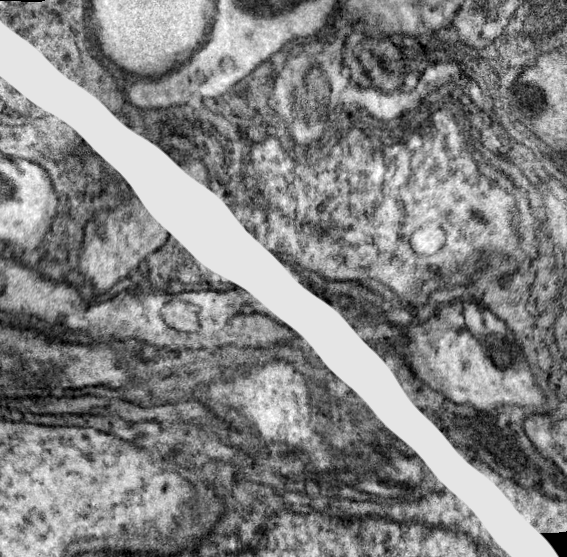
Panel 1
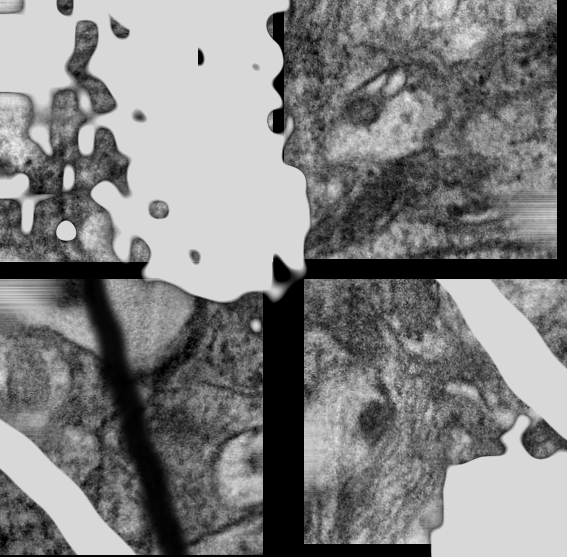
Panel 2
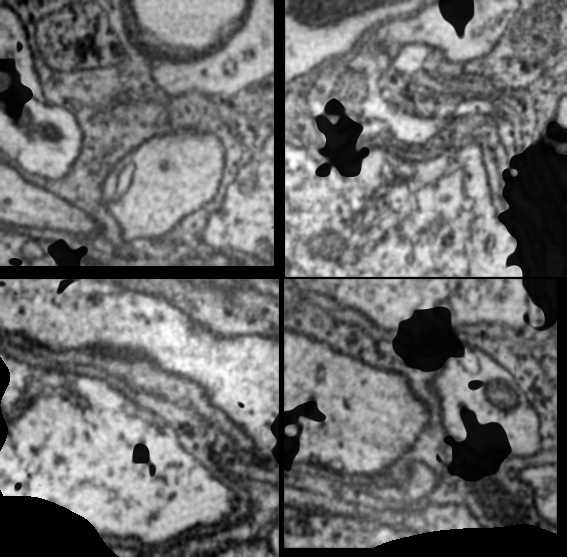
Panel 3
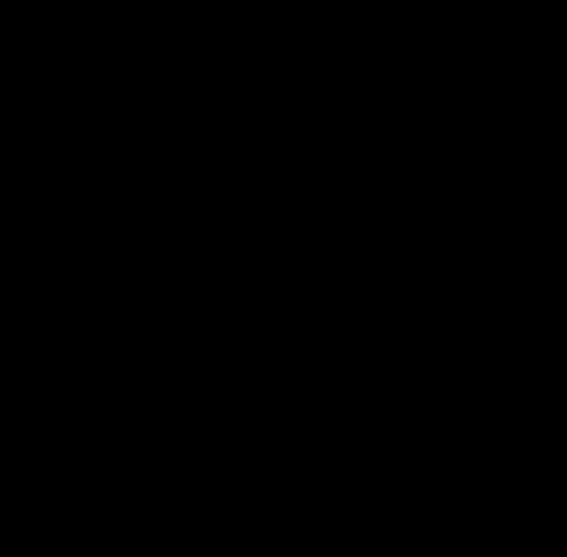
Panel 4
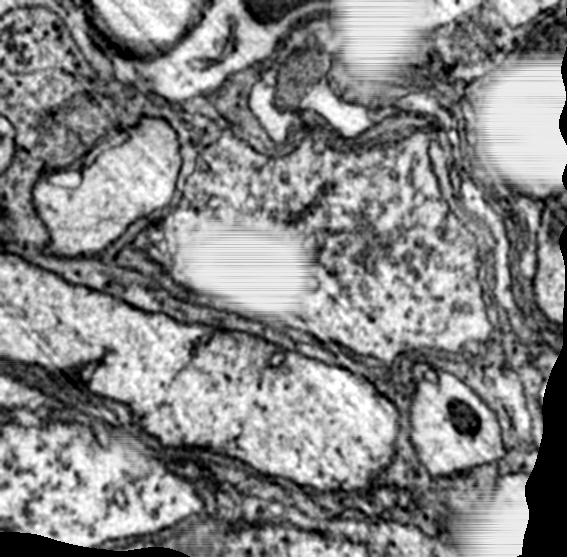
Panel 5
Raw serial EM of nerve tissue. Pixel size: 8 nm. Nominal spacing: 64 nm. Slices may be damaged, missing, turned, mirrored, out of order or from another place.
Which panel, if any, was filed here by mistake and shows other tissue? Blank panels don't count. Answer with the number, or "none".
none

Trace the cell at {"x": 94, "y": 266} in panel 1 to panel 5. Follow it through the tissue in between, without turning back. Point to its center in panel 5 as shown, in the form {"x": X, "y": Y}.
{"x": 140, "y": 177}

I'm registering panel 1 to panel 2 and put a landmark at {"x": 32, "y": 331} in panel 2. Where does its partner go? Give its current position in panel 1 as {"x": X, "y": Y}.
{"x": 307, "y": 38}

